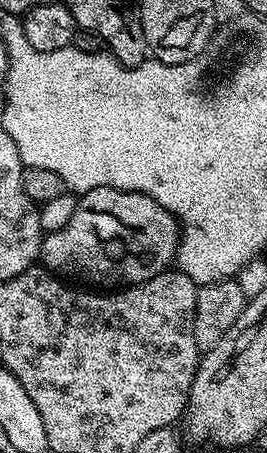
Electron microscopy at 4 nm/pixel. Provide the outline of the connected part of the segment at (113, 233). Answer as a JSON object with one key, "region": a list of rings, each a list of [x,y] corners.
{"region":[[[94,188],[88,192],[82,193],[76,199],[75,213],[73,218],[69,218],[69,222],[65,222],[65,226],[56,232],[46,233],[43,237],[43,247],[41,249],[41,264],[48,272],[58,274],[63,278],[71,278],[67,276],[80,276],[83,280],[92,280],[95,286],[130,286],[133,284],[144,284],[149,278],[153,278],[157,274],[168,271],[172,267],[173,261],[176,259],[179,250],[179,238],[181,229],[175,215],[169,210],[165,210],[165,206],[161,206],[153,198],[149,198],[140,192],[126,192],[125,190],[117,190],[116,188]]]}

